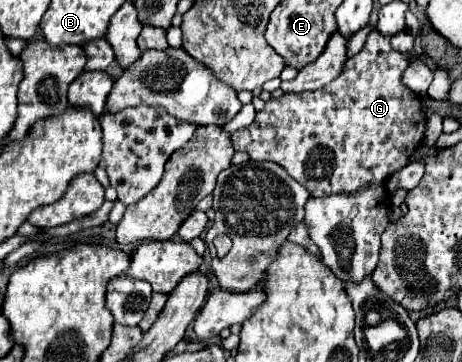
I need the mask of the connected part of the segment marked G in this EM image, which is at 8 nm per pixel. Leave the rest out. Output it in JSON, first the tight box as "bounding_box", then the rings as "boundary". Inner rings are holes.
{"bounding_box":[232,29,426,197],"boundary":[[[372,29],[372,31],[368,33],[368,39],[366,39],[362,51],[360,51],[358,55],[350,57],[350,61],[346,63],[346,67],[344,67],[346,75],[340,75],[340,77],[334,79],[328,87],[318,89],[318,91],[306,91],[306,93],[284,93],[284,95],[278,97],[278,99],[270,99],[270,101],[266,103],[266,107],[264,107],[262,111],[256,113],[256,119],[254,119],[254,123],[252,123],[250,127],[232,133],[234,149],[236,149],[236,151],[244,151],[244,153],[248,153],[252,161],[274,161],[274,163],[282,165],[282,167],[288,171],[288,175],[294,177],[300,185],[304,185],[304,187],[310,191],[310,195],[314,195],[314,197],[332,195],[332,193],[356,193],[356,191],[362,189],[362,187],[378,185],[378,183],[386,181],[394,171],[402,169],[402,167],[410,161],[410,157],[412,157],[412,149],[424,139],[426,117],[424,117],[424,113],[422,113],[422,101],[420,101],[420,97],[418,97],[414,91],[406,89],[406,87],[402,85],[402,73],[406,71],[408,65],[410,65],[410,53],[400,53],[400,51],[392,49],[392,47],[390,47],[390,39],[388,39],[388,37],[382,37],[382,33],[378,33],[376,29]]]}

